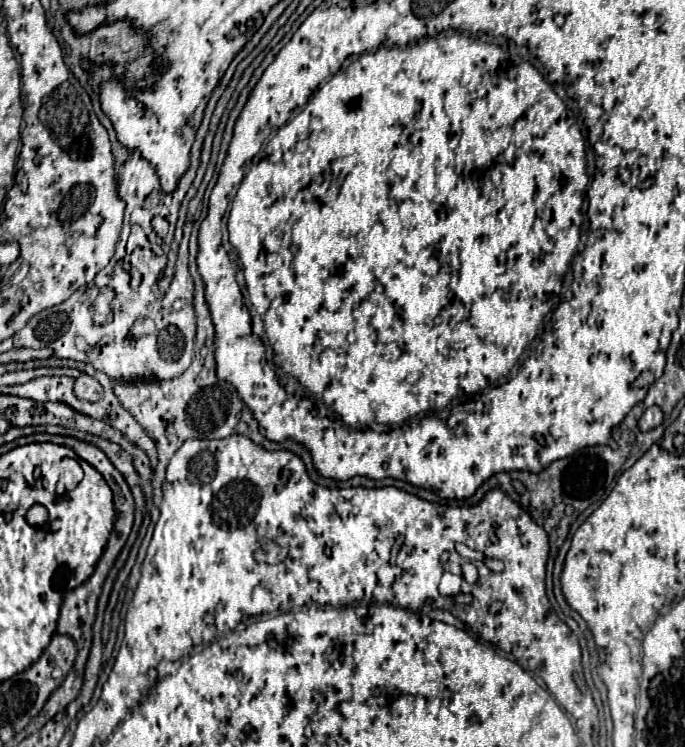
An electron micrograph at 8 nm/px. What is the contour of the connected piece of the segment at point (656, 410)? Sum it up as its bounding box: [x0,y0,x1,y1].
[638,407,664,431]

